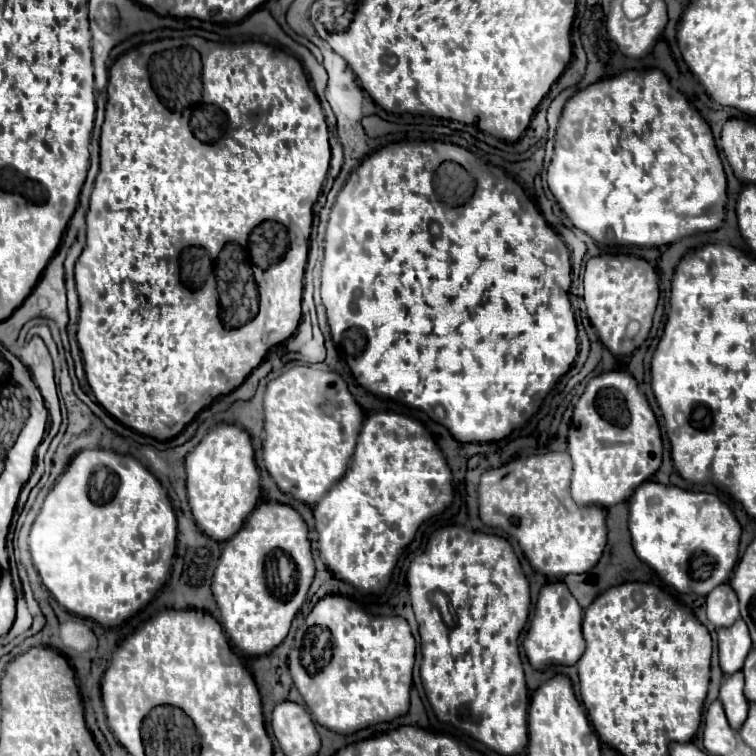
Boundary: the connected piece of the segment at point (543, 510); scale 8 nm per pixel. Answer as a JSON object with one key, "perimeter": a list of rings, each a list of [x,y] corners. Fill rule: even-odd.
{"perimeter":[[[548,452],[528,457],[517,457],[508,464],[482,474],[478,486],[480,518],[490,528],[500,528],[514,536],[534,566],[552,582],[561,581],[568,574],[584,574],[596,566],[606,546],[606,510],[600,506],[578,506],[572,500],[570,485],[573,464],[569,452]]]}

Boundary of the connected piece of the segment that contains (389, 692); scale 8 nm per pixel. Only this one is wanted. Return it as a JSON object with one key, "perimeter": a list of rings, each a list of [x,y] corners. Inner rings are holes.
{"perimeter":[[[324,596],[298,628],[288,666],[312,718],[328,730],[352,734],[408,712],[414,650],[416,642],[404,618],[370,616],[346,596]]]}

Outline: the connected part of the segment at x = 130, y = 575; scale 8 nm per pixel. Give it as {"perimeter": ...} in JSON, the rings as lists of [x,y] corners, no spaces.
{"perimeter":[[[94,448],[78,452],[48,492],[30,530],[30,552],[44,586],[60,606],[106,628],[114,628],[144,608],[166,584],[176,537],[176,516],[162,484],[136,458]]]}

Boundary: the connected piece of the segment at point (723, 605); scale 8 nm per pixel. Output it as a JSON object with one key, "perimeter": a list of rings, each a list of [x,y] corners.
{"perimeter":[[[720,584],[710,592],[706,598],[708,604],[708,620],[714,624],[714,628],[726,628],[734,624],[740,618],[738,610],[738,596],[734,596],[734,590],[730,584]]]}

